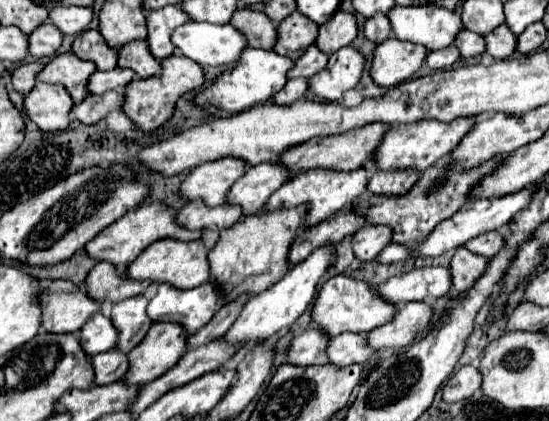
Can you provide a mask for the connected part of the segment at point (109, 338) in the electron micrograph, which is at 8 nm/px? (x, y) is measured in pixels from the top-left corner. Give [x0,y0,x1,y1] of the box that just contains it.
[80,314,118,356]

